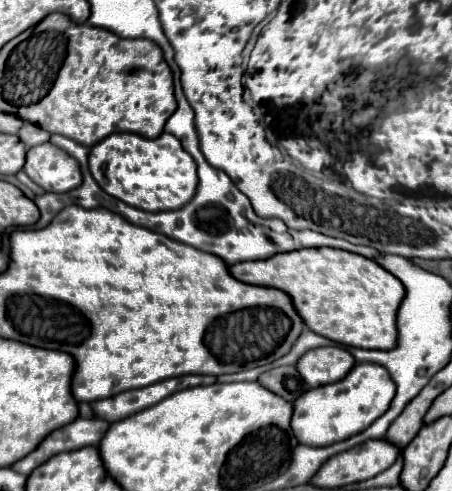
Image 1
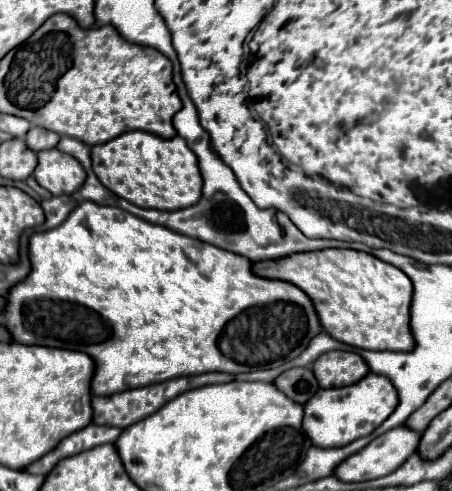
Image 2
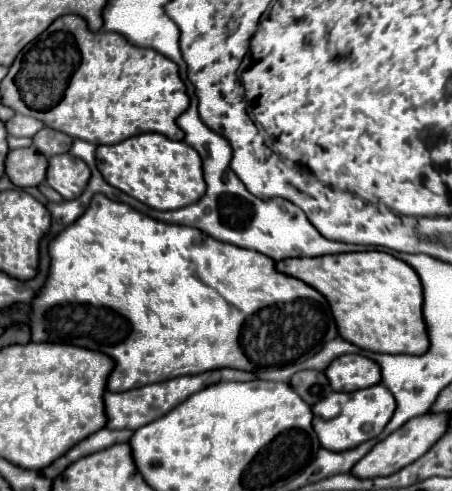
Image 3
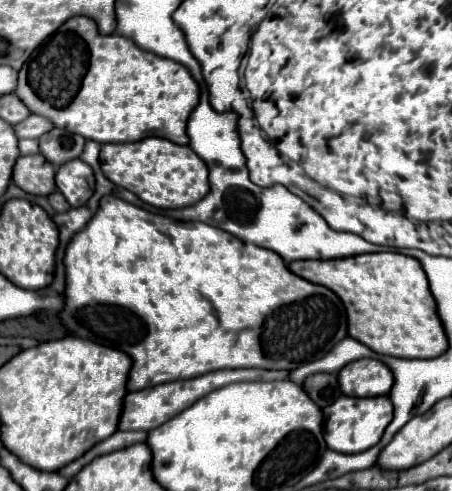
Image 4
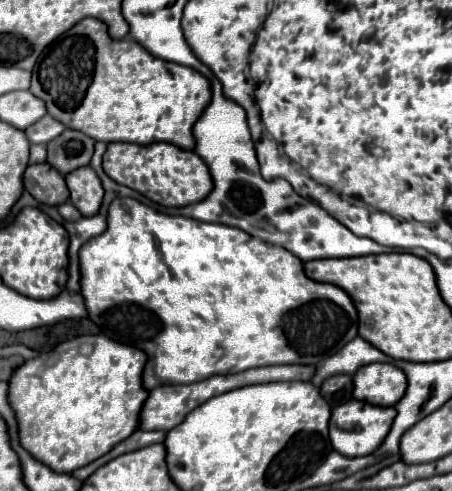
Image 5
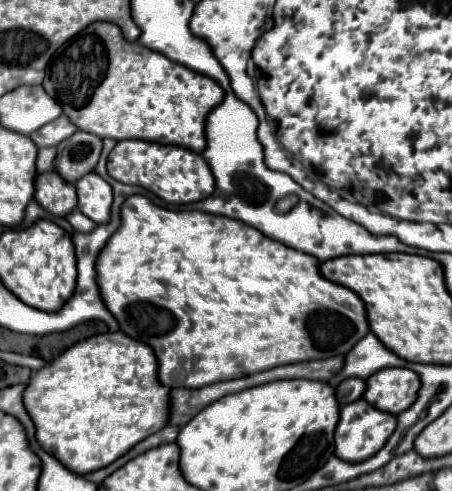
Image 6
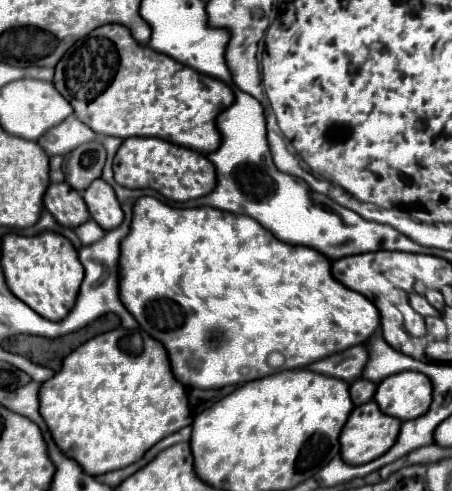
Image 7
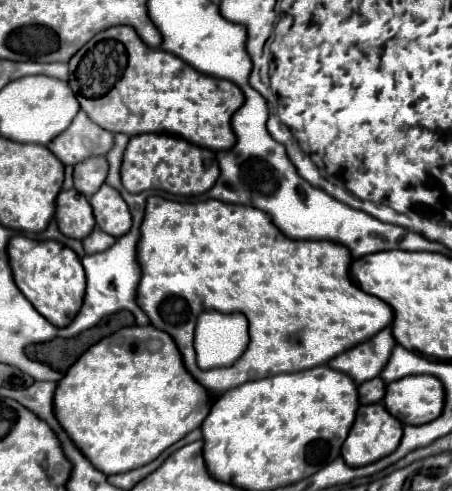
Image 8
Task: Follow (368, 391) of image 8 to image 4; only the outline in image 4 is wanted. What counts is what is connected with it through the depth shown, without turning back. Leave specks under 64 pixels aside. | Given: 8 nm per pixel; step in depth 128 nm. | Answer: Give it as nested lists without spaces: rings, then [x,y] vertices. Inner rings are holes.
[[[312,374],[304,380],[302,388],[320,408],[332,404],[342,394],[338,386],[338,378],[334,374]]]

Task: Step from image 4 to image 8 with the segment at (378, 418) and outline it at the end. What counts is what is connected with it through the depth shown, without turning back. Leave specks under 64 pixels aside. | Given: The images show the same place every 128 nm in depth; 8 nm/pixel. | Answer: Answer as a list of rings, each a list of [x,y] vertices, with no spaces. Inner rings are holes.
[[[382,402],[362,404],[356,412],[356,422],[352,424],[350,434],[342,444],[342,458],[348,466],[366,466],[394,452],[400,440],[402,440],[402,424],[384,408]]]

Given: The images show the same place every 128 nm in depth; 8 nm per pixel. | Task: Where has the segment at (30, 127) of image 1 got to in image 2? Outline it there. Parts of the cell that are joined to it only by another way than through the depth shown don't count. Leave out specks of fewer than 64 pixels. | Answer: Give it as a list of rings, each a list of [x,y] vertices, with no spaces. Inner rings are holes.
[[[30,128],[26,132],[26,144],[34,152],[56,148],[58,140],[60,140],[60,136],[56,132],[50,132],[50,130],[44,130],[44,128]]]

